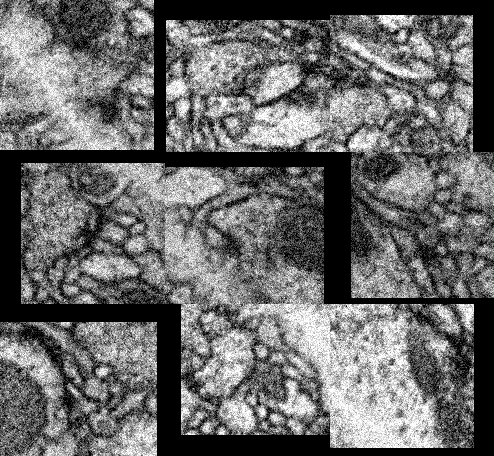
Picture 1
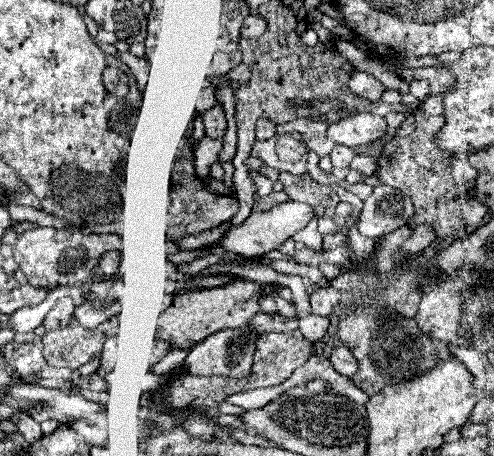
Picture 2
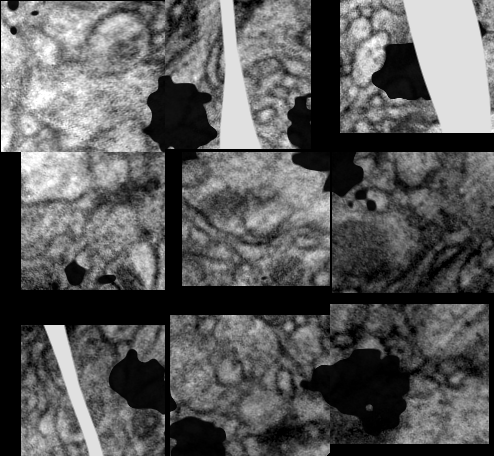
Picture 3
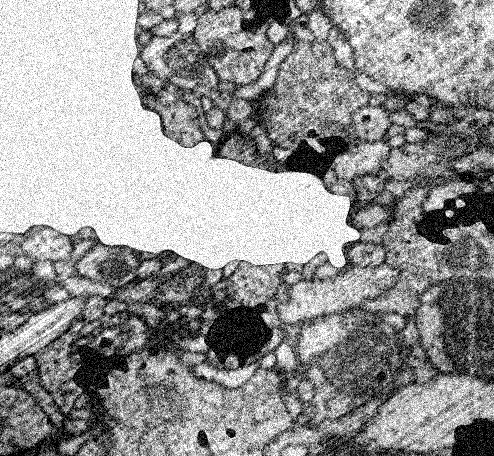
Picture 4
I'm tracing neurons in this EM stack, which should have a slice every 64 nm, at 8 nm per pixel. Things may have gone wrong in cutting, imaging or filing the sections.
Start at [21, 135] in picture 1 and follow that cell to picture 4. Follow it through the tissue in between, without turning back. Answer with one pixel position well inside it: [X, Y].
[410, 332]

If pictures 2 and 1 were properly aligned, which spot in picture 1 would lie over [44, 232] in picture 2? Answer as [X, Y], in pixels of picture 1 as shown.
[397, 204]

